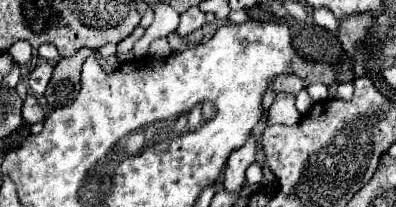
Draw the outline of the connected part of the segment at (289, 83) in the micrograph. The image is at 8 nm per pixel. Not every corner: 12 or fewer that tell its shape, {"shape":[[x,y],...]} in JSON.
{"shape":[[294,74],[276,76],[264,94],[264,110],[270,108],[278,92],[296,96],[302,82]]}

